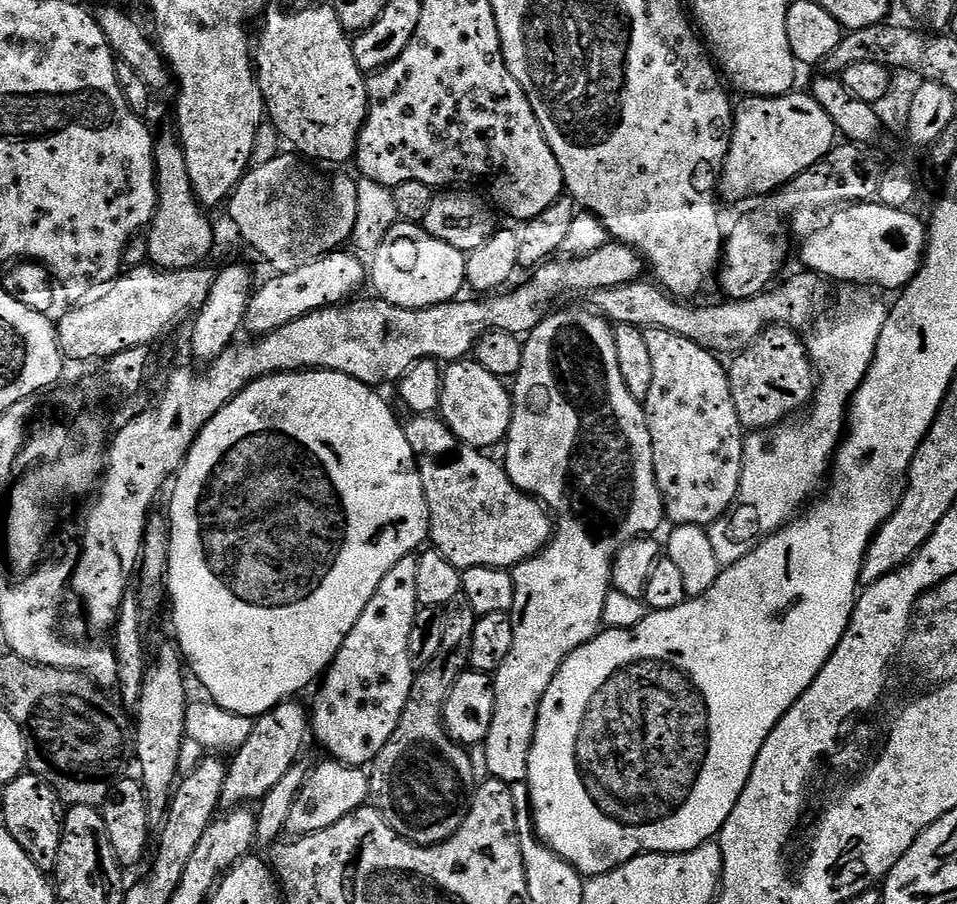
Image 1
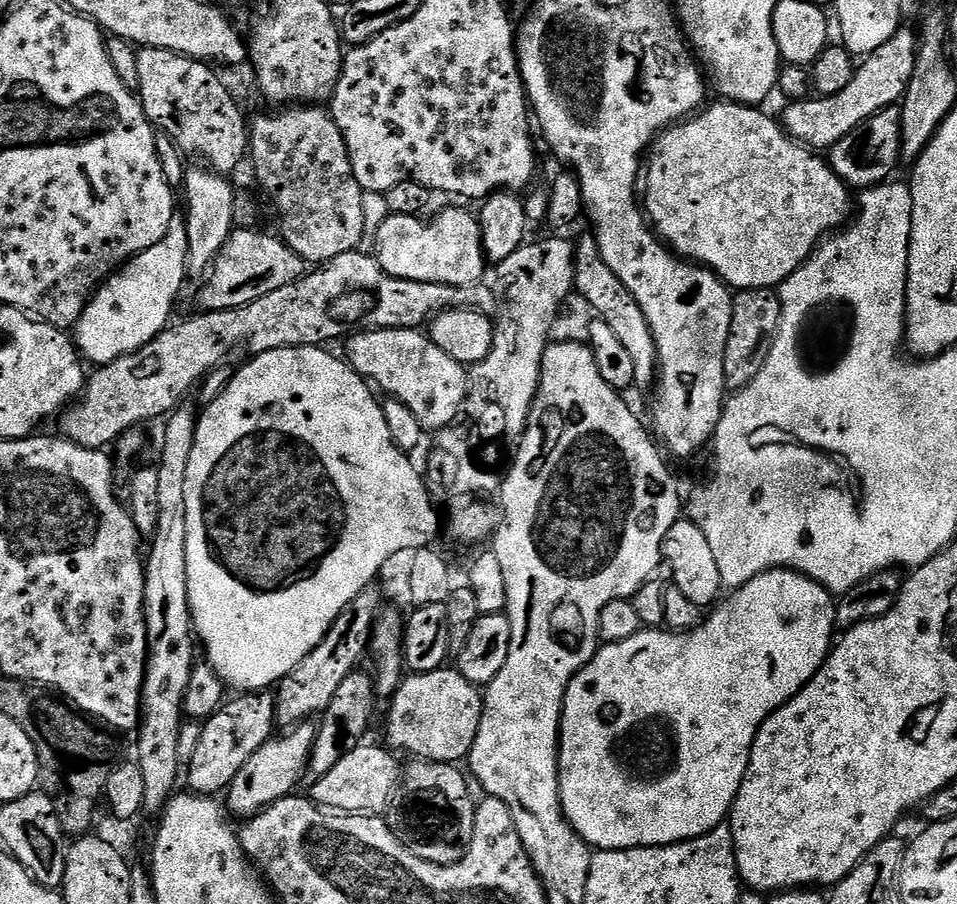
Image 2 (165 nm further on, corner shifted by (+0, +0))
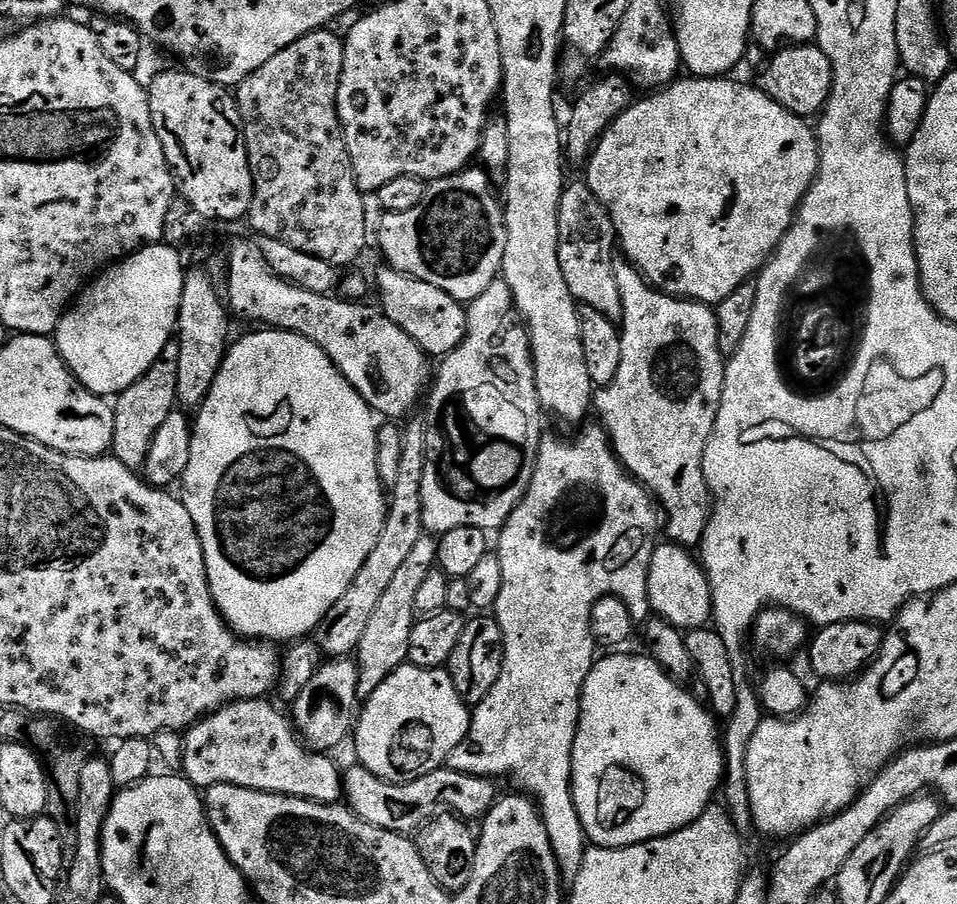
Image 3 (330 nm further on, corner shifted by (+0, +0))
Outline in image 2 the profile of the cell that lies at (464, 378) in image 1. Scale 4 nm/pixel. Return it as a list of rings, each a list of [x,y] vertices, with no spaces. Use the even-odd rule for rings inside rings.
[[[378,328],[357,330],[351,333],[347,337],[347,344],[346,359],[352,369],[375,385],[381,393],[384,391],[385,397],[401,400],[406,406],[410,406],[414,418],[418,418],[425,433],[439,434],[443,428],[457,423],[468,398],[470,372],[465,365],[454,362],[454,358],[450,358],[450,354],[446,354],[446,350],[438,350],[438,346],[434,346],[431,336],[414,328]]]

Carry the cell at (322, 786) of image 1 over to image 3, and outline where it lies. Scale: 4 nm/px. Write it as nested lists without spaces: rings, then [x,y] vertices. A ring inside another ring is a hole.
[[[353,766],[342,776],[347,807],[358,818],[370,822],[370,826],[385,828],[401,834],[419,833],[431,820],[438,816],[451,814],[469,822],[479,821],[488,815],[498,799],[498,791],[487,776],[471,776],[456,772],[447,766],[420,776],[417,780],[406,780],[395,784],[378,778],[369,768]],[[477,819],[477,820],[476,820]]]

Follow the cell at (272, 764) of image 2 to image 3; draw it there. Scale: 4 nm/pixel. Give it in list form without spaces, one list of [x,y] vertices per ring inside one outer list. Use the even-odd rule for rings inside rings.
[[[328,658],[310,678],[302,694],[291,701],[290,715],[301,740],[313,752],[331,753],[344,739],[351,737],[358,719],[358,709],[362,698],[358,694],[358,674],[360,666],[352,658]],[[292,708],[292,709],[291,709]]]

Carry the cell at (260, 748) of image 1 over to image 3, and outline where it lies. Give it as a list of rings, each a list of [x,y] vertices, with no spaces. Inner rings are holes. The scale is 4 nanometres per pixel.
[[[409,419],[402,428],[404,437],[398,482],[390,485],[390,495],[387,497],[388,513],[382,526],[382,534],[378,534],[378,542],[374,542],[374,550],[370,550],[370,558],[362,562],[362,570],[354,574],[354,582],[350,582],[350,586],[346,586],[346,594],[342,594],[338,602],[334,602],[319,629],[318,643],[325,657],[348,658],[355,653],[383,592],[390,587],[390,581],[402,567],[406,557],[411,554],[418,538],[426,535],[422,522],[422,478],[426,475],[426,423],[423,419],[416,419]]]

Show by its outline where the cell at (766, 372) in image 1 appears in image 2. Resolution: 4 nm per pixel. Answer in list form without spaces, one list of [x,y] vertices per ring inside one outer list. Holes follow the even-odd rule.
[[[745,288],[732,298],[732,325],[726,342],[724,359],[724,383],[729,389],[745,388],[764,366],[769,356],[776,332],[780,329],[782,306],[780,293],[774,288]]]

